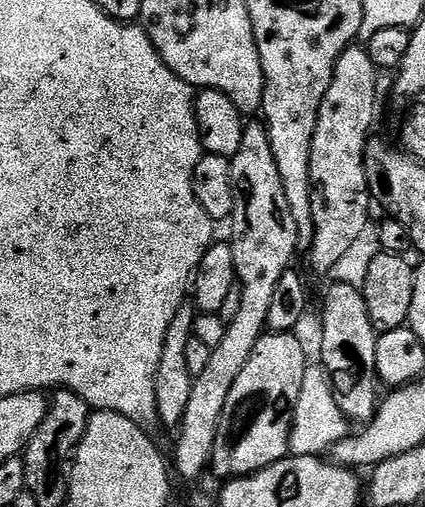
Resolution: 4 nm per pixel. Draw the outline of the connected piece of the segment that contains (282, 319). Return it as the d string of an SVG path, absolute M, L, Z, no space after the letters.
M291 267L280 275L280 283L276 283L276 292L272 294L272 307L268 307L267 331L252 347L252 355L248 363L244 363L244 371L236 375L236 383L232 383L232 391L228 391L228 400L224 402L224 411L220 415L220 423L216 427L216 441L210 456L212 469L222 479L247 477L249 473L258 473L277 461L283 461L290 453L290 432L294 426L294 405L300 399L300 387L304 383L304 375L308 368L306 349L293 337L286 333L294 329L302 321L306 313L306 285L302 277Z

